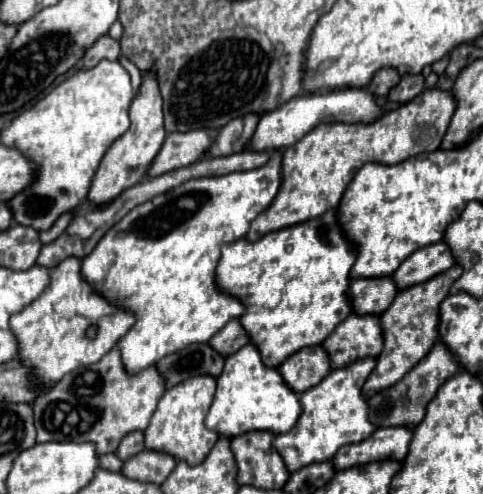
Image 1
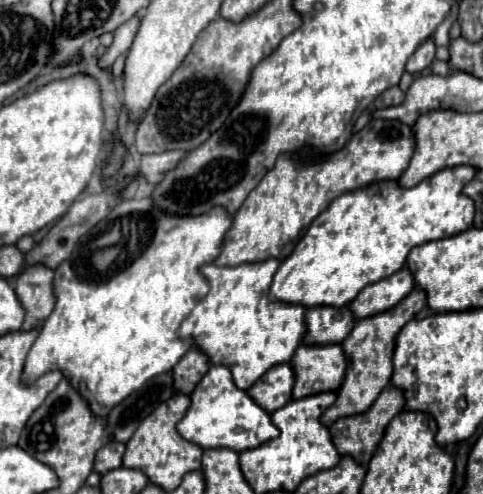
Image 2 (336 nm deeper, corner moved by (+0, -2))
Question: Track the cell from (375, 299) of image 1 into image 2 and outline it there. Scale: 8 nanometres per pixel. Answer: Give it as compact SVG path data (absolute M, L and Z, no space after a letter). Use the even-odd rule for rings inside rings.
M314 306L308 308L306 344L340 344L354 328L354 314L348 306Z

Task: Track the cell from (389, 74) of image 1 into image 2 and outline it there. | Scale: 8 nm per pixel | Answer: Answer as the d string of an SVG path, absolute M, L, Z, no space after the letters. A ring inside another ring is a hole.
M392 86L392 88L388 88L388 90L382 94L382 100L384 100L384 106L400 104L400 102L404 100L404 92L402 92L398 86Z

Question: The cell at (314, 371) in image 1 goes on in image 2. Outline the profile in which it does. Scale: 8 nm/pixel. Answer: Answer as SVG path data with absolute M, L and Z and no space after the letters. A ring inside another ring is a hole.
M278 364L276 368L270 368L252 388L248 388L248 394L268 408L268 412L276 412L284 404L292 400L292 388L294 388L294 370L290 364Z

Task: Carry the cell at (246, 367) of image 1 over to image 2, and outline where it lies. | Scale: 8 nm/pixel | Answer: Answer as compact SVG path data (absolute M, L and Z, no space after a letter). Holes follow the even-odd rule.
M210 366L206 376L194 388L190 400L192 404L184 420L180 420L178 432L188 442L198 444L200 448L232 448L236 452L242 452L280 436L280 430L270 418L270 412L258 406L248 396L248 392L240 390L234 384L228 366Z

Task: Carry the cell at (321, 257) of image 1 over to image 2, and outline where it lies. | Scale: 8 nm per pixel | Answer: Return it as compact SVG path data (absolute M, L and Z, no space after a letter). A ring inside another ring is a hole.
M278 258L232 268L206 264L200 272L208 278L210 292L196 302L192 314L178 330L180 336L194 336L196 346L210 356L210 364L232 368L236 386L244 390L248 390L272 366L290 362L308 330L304 306L274 302L268 298L278 264Z

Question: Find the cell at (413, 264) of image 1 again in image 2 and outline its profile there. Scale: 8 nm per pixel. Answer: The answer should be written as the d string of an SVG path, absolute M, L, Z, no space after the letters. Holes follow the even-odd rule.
M404 266L400 272L368 284L360 296L356 296L356 300L350 304L352 312L356 312L356 320L368 318L372 314L380 314L386 312L388 308L396 306L404 296L408 296L408 292L414 290L414 276L412 272Z

